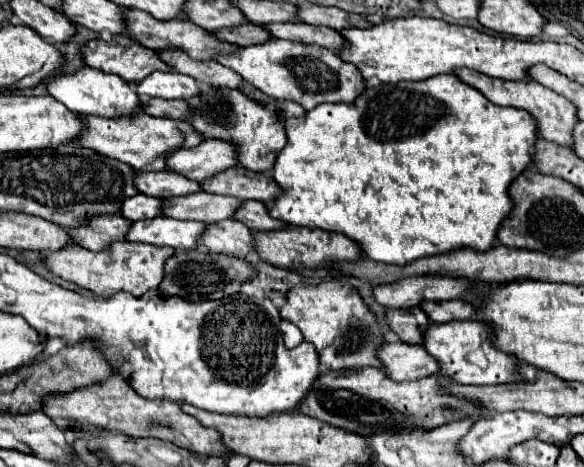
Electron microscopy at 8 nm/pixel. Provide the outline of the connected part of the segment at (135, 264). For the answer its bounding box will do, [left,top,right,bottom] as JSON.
[46,243,176,297]

